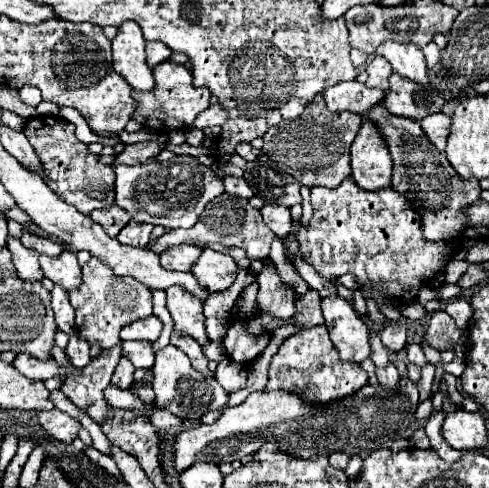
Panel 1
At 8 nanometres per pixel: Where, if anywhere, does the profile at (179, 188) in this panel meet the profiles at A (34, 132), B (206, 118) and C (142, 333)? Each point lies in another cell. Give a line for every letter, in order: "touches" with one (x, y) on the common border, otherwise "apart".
A: touches (113, 184)
B: apart
C: apart

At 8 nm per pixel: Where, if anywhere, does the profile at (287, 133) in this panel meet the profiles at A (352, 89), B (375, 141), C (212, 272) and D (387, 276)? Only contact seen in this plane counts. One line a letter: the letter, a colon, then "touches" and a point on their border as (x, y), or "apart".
A: touches (337, 111)
B: touches (350, 146)
C: apart
D: touches (329, 187)

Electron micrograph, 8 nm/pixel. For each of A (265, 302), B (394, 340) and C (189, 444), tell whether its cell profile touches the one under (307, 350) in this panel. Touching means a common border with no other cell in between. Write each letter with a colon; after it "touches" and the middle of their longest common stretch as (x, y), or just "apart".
A: apart
B: apart
C: touches (314, 404)

